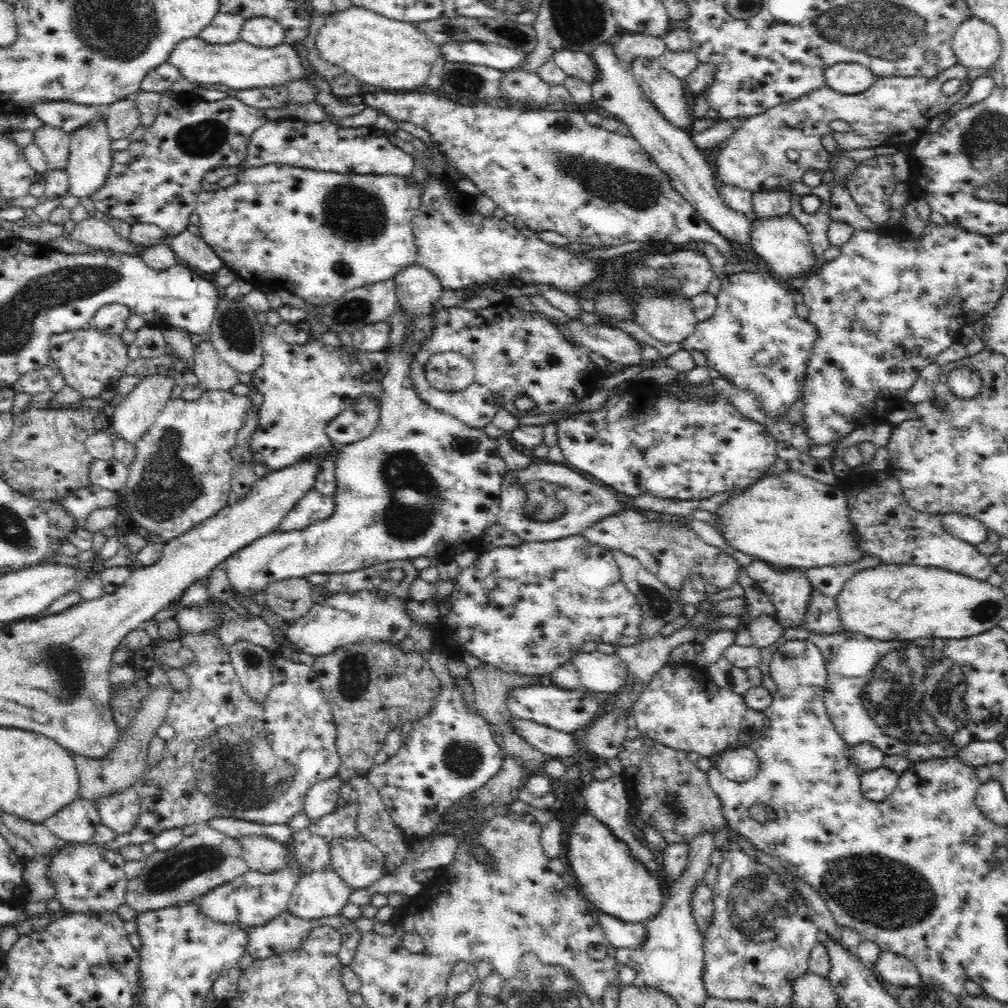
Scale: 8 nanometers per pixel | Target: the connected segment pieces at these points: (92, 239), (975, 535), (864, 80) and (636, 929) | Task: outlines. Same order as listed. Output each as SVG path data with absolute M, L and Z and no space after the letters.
M89 216L83 221L77 222L70 238L76 242L86 244L92 249L111 251L112 253L141 256L138 248L124 236L120 236L104 219Z
M956 512L939 515L941 527L950 535L970 545L986 541L986 527L970 515Z
M860 63L835 64L824 72L826 84L834 92L855 96L865 92L876 82L877 76Z
M600 911L597 923L604 936L616 948L638 946L645 937L644 925L641 922L622 921Z

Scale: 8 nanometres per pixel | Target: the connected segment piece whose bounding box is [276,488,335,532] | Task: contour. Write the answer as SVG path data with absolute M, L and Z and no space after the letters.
M308 489L288 511L276 530L292 532L328 518L334 510L333 497L322 496L316 489Z

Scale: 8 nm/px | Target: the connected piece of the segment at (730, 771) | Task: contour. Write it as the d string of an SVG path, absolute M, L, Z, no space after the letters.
M736 745L720 753L716 768L729 781L743 783L756 776L760 761L752 747Z

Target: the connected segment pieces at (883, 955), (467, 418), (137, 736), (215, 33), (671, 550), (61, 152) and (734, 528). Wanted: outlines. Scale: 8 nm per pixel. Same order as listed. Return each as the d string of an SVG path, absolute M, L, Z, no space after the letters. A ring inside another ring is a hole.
M880 951L873 964L879 981L896 988L912 988L921 983L915 964L905 956L890 951Z
M505 299L480 310L458 306L435 313L431 335L409 363L409 375L412 387L424 404L456 417L470 428L484 429L498 410L506 410L518 420L527 414L557 413L566 404L584 400L599 388L603 377L601 368L588 353L564 338L556 322L545 313L525 311ZM444 352L461 354L473 364L474 382L470 387L446 392L435 390L429 384L425 366L434 354ZM526 395L536 401L535 410L526 412L514 408L513 400Z
M163 687L154 688L148 694L148 698L142 702L142 709L126 730L126 734L119 736L114 746L102 758L90 758L71 753L72 759L76 763L76 769L78 769L80 798L96 803L98 800L106 800L114 794L120 794L128 788L133 788L134 782L144 774L150 739L164 724L173 694L174 691L168 691Z
M216 11L208 26L202 28L197 37L208 44L225 45L240 40L240 28L245 18L240 15Z
M622 509L601 516L595 523L583 528L579 535L592 544L636 557L646 571L675 593L682 588L688 576L692 576L692 572L702 574L707 582L720 590L720 594L730 590L737 582L740 563L717 547L704 543L692 528L684 527L681 519L648 521L640 512Z
M42 124L32 134L32 143L44 153L47 166L52 170L67 168L69 134L62 128Z
M789 468L778 476L761 477L744 492L736 493L717 514L725 524L719 533L732 548L785 568L850 566L867 556L858 544L844 490Z

